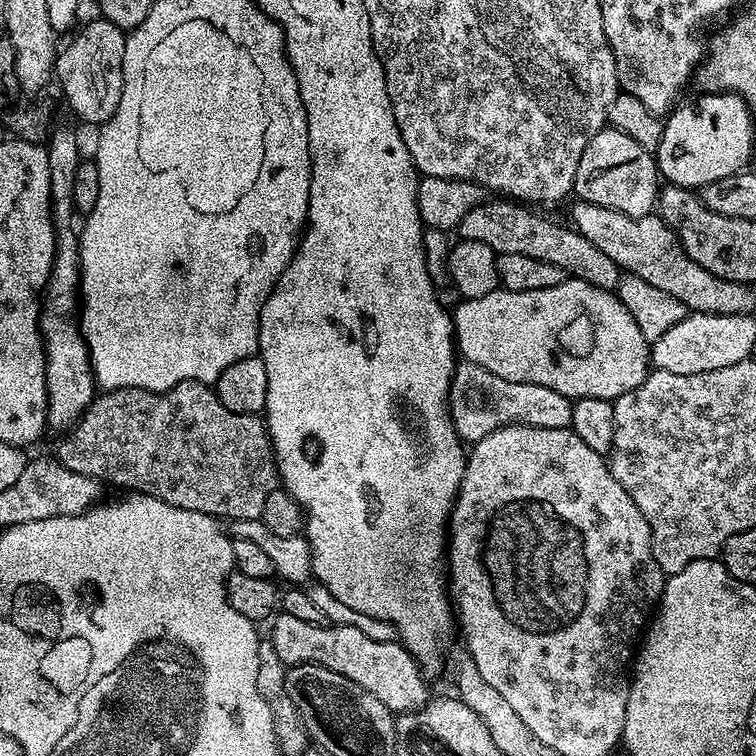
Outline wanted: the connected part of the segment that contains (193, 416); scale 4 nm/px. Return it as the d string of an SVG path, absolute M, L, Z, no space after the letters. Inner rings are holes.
M193 380L182 382L178 386L174 386L172 389L170 389L169 392L147 392L146 390L142 390L141 388L113 388L111 390L105 391L103 394L97 395L95 399L93 399L92 403L88 405L87 412L84 412L80 416L79 420L76 421L74 427L71 430L65 431L61 436L64 437L61 438L60 445L57 446L56 452L54 452L54 456L55 459L59 460L62 466L66 466L66 470L74 470L74 474L86 474L87 476L92 476L95 478L95 480L99 480L101 482L107 482L107 480L109 480L110 483L117 484L117 486L120 488L128 488L124 490L131 490L133 493L136 494L152 496L154 499L166 502L170 506L178 506L184 512L201 512L202 514L211 516L220 522L231 522L233 520L259 520L260 515L263 512L263 506L266 503L266 498L269 497L271 491L274 491L278 488L276 456L272 452L272 440L268 436L267 423L265 423L265 421L261 419L259 415L251 416L250 414L234 414L234 410L226 410L226 406L222 406L222 402L216 396L215 391L213 391L213 389L209 387L209 385L199 384L198 382L194 382Z

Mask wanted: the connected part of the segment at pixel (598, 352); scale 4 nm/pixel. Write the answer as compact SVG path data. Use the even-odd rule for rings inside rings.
M566 278L558 286L546 286L546 290L522 290L521 292L497 290L486 294L486 298L461 299L459 303L456 312L454 308L451 313L454 339L459 355L467 363L482 366L486 370L490 370L490 374L498 374L498 378L506 378L510 382L530 382L538 386L550 386L550 390L558 390L558 394L567 396L573 401L582 398L602 398L614 402L622 394L632 392L638 386L642 386L642 382L650 371L650 341L642 334L642 330L638 330L638 322L634 322L630 310L626 310L626 306L620 301L615 291L590 286L590 282Z

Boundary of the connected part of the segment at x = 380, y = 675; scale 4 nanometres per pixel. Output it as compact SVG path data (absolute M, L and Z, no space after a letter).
M282 610L271 617L271 624L270 639L274 654L278 654L285 666L317 664L326 670L334 670L334 674L342 674L342 678L358 682L362 690L374 694L374 698L378 698L378 702L385 704L393 714L421 708L430 699L428 684L420 673L421 665L395 639L374 642L374 638L362 634L362 630L354 630L354 626L349 624L329 622L326 626L314 626L314 622L301 622Z

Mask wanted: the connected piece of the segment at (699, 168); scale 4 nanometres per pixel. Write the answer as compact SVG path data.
M709 92L697 97L697 100L692 100L689 104L681 103L667 113L662 138L654 149L657 173L663 179L665 176L668 184L693 190L704 188L710 182L718 182L718 178L730 178L730 174L741 171L747 165L744 163L752 156L754 120L754 113L749 110L747 102L741 96L735 96L733 92Z

